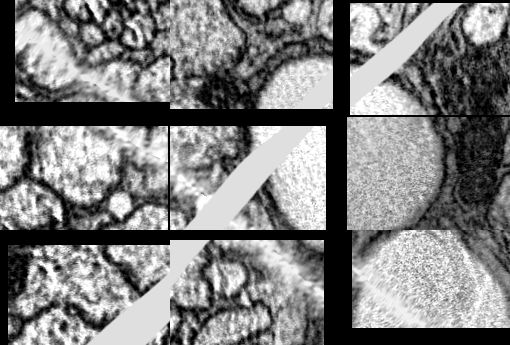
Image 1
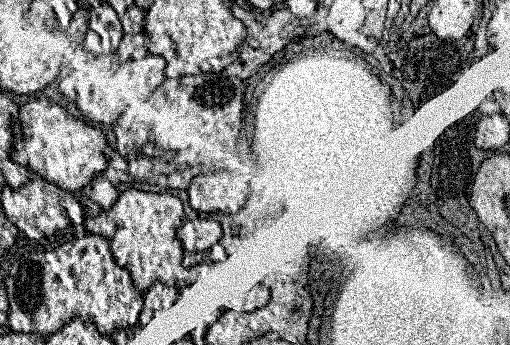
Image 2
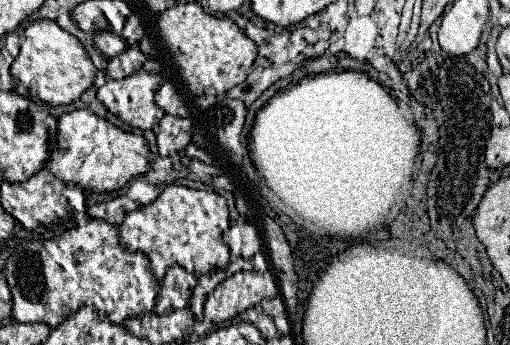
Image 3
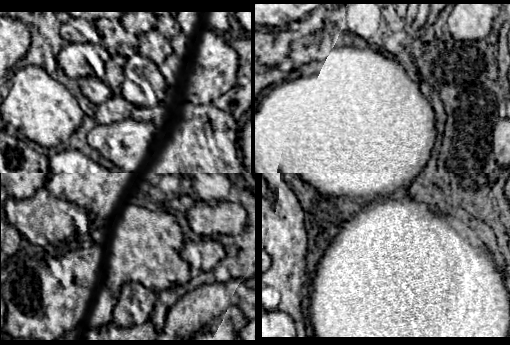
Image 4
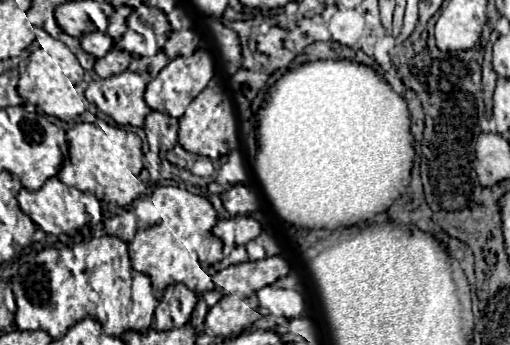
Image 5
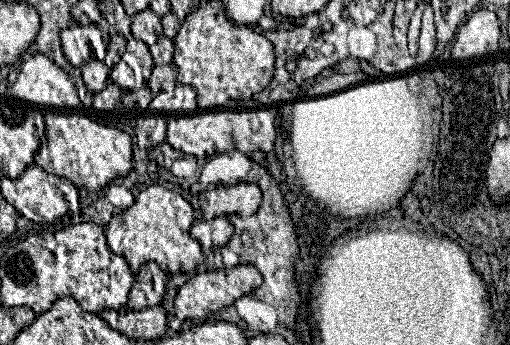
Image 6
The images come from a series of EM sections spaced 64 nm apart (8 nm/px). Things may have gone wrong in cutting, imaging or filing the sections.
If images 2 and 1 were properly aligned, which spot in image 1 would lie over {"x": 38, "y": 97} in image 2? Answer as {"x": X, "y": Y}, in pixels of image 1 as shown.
{"x": 75, "y": 92}

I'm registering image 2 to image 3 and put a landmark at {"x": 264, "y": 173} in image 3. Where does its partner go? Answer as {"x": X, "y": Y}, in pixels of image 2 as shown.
{"x": 258, "y": 145}

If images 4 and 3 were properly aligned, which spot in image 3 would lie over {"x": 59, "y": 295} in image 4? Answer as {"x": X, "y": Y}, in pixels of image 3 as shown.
{"x": 62, "y": 279}

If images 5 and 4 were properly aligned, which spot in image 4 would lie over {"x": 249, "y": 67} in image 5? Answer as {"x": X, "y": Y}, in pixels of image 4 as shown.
{"x": 242, "y": 86}

